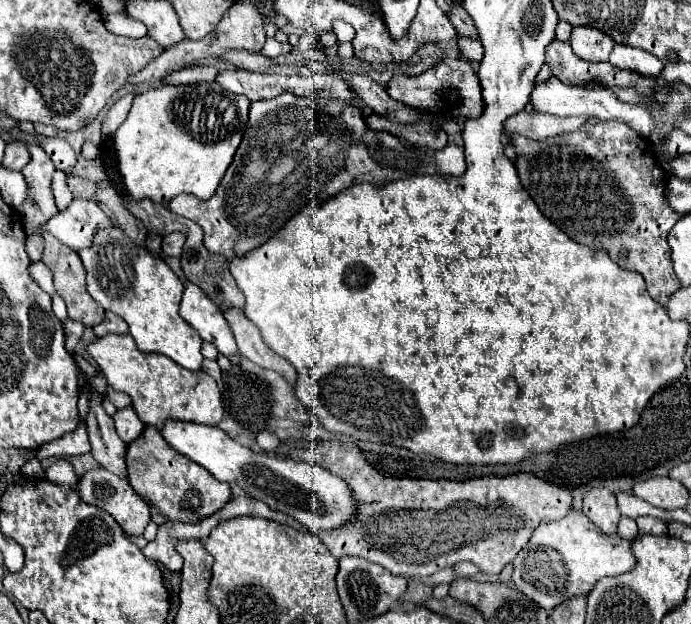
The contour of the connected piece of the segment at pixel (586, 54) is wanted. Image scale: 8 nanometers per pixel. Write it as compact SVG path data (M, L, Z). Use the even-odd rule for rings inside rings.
M587 26L573 28L569 44L575 56L579 56L581 60L591 60L591 62L607 62L615 46L611 36L607 36L605 32L597 28L587 28Z

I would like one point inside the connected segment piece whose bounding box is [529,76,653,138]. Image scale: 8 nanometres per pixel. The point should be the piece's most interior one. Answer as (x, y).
(552, 96)

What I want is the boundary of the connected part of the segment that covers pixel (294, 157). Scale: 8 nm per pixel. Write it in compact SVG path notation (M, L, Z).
M281 94L271 100L259 100L251 104L249 124L235 158L225 172L217 192L209 200L199 200L191 194L181 194L173 198L167 208L181 218L193 220L203 228L203 242L209 252L221 254L231 262L235 256L243 258L247 252L265 244L277 230L283 228L287 220L299 214L307 204L323 204L337 192L355 184L383 184L385 180L401 180L417 174L417 154L421 174L451 174L461 176L465 172L463 148L447 144L441 152L425 152L401 144L399 138L387 132L373 132L365 126L363 114L357 106L345 100L333 100L333 104L323 104L315 98L305 98L297 94Z

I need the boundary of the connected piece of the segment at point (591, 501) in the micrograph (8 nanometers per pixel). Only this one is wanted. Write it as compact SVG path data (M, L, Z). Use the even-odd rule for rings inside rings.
M593 488L583 498L583 512L587 518L593 520L593 524L607 532L615 534L617 522L619 522L619 510L615 496L605 488Z

